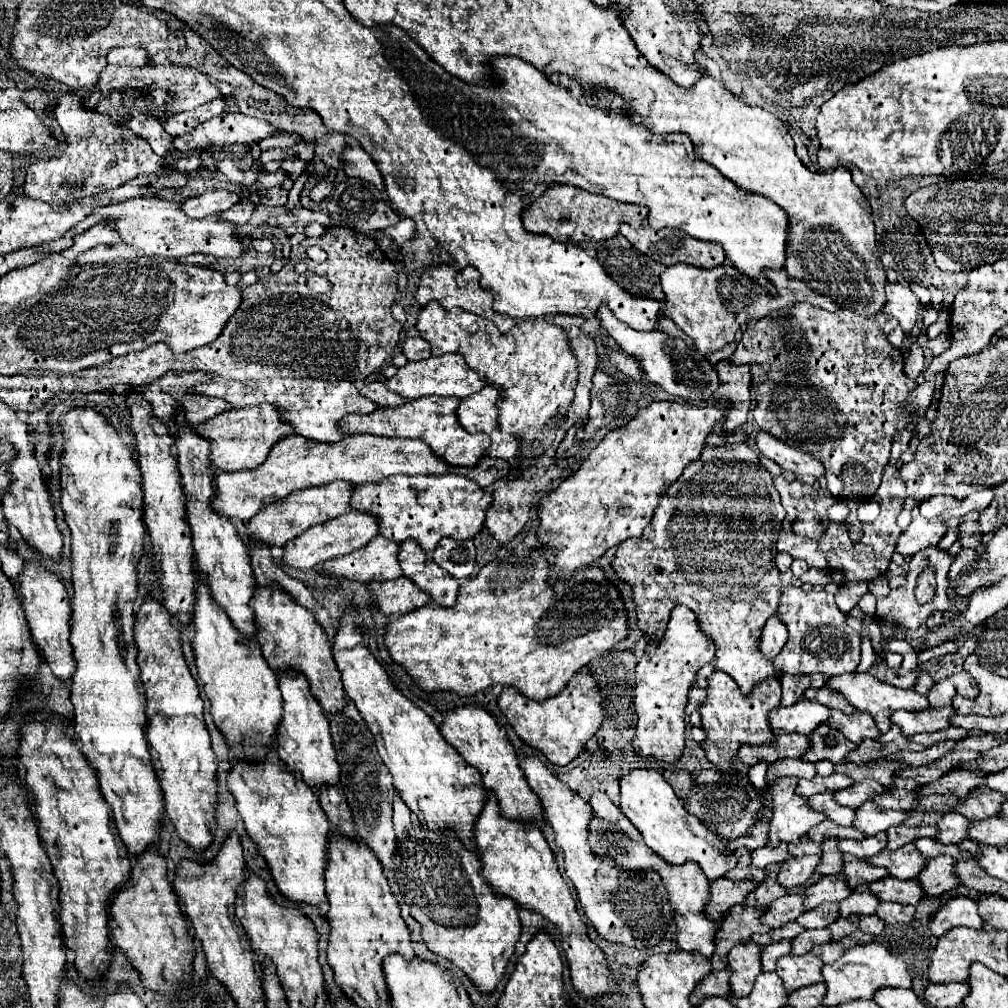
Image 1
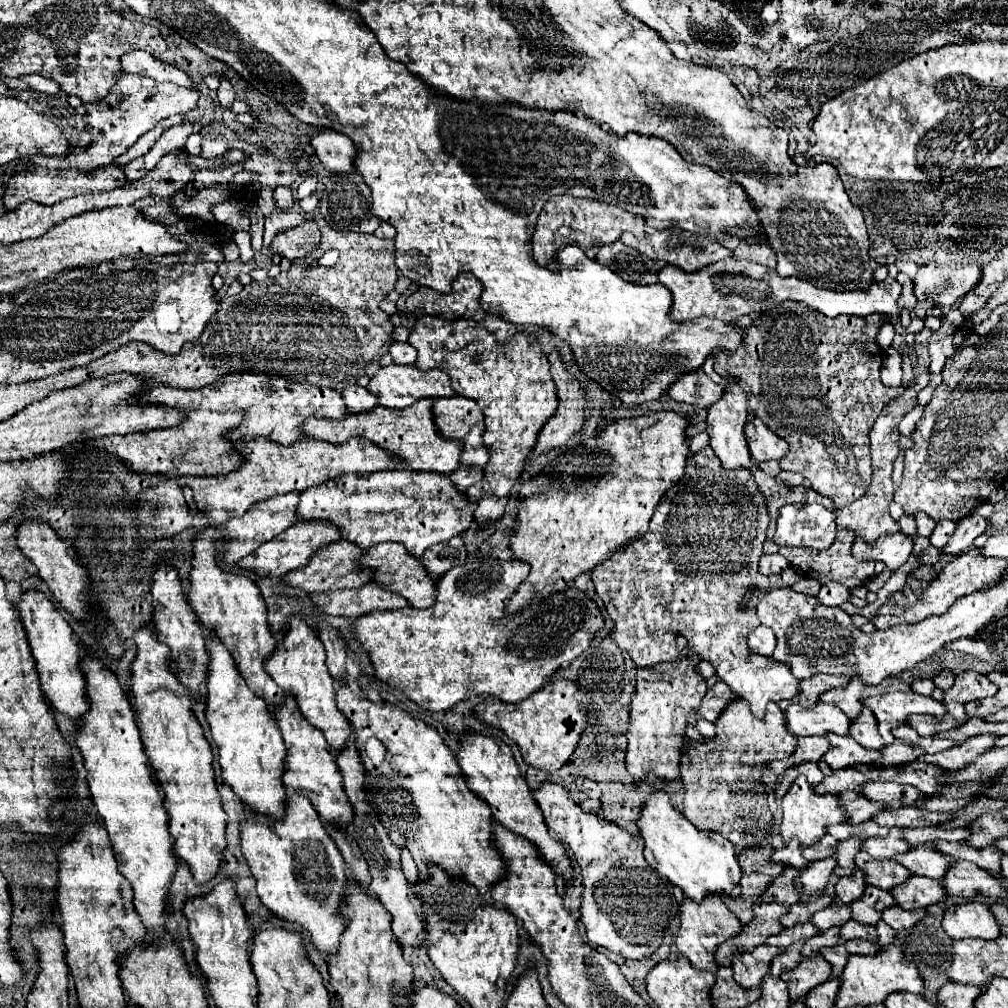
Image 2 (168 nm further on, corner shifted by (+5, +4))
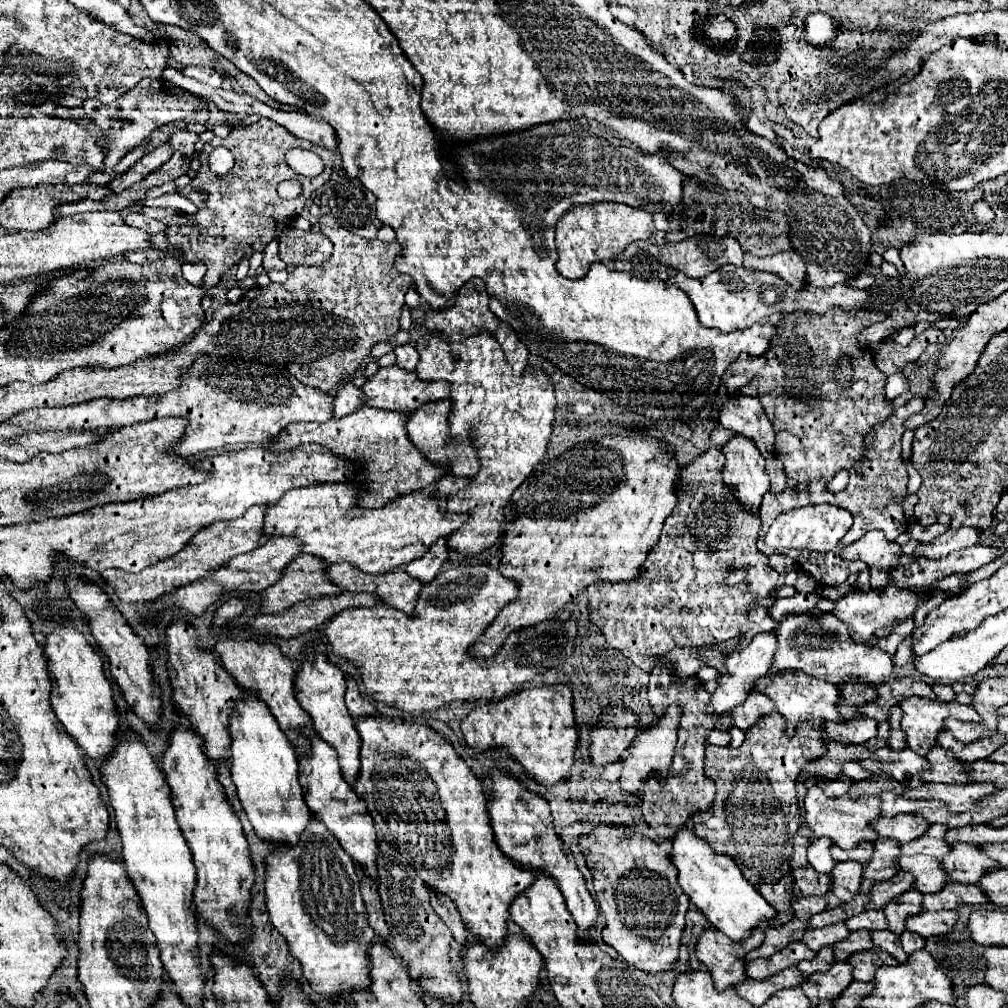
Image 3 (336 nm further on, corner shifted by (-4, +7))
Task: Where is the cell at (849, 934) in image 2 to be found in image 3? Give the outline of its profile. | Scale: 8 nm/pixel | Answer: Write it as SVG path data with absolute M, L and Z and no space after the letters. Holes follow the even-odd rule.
M879 930L879 932L871 932L871 936L873 936L873 942L875 942L875 946L877 948L881 948L881 950L887 950L891 956L895 956L901 964L907 964L907 954L905 954L905 950L901 948L901 940L899 940L899 936L897 934L893 934L893 932L889 932L889 930Z

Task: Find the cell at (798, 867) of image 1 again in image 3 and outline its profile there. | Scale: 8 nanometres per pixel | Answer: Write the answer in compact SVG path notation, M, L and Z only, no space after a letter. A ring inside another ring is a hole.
M839 862L835 866L833 876L833 894L841 902L851 902L853 896L859 892L863 882L863 864L859 862Z

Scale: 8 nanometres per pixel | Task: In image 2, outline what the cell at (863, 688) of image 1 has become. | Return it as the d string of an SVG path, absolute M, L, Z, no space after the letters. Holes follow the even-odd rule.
M914 691L902 693L882 693L876 697L868 697L862 701L864 707L872 709L876 721L878 721L878 731L882 739L888 743L894 743L894 737L890 729L904 725L906 717L910 713L930 713L930 715L944 715L944 707L940 701L934 701L932 697L918 695Z

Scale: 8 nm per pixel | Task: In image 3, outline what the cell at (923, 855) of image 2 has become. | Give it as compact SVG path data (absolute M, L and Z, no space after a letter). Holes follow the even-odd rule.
M955 844L943 858L943 866L951 872L951 880L963 884L977 884L985 874L1001 870L1003 866L979 852L975 844Z

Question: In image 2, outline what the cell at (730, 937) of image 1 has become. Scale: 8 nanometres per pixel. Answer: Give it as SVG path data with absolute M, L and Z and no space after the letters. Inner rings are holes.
M754 903L752 911L754 911L754 919L742 925L742 931L738 935L730 937L726 943L722 943L716 949L714 959L718 965L728 967L730 957L734 953L752 951L754 947L762 945L768 935L778 935L778 931L782 931L782 925L778 919L788 911L788 907L780 903Z

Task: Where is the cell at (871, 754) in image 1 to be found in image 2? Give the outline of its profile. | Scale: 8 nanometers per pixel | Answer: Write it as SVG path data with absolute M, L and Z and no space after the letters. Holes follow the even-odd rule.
M894 741L892 745L884 745L880 751L882 751L884 767L914 763L920 755L924 755L924 751L918 745L906 743L906 741Z

